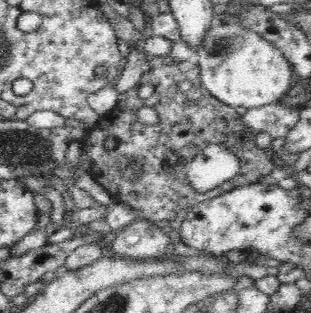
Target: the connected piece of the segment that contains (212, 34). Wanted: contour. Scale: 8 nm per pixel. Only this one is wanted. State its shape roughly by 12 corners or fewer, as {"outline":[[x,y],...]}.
{"outline":[[239,23],[197,51],[203,86],[247,109],[295,84],[289,59]]}

